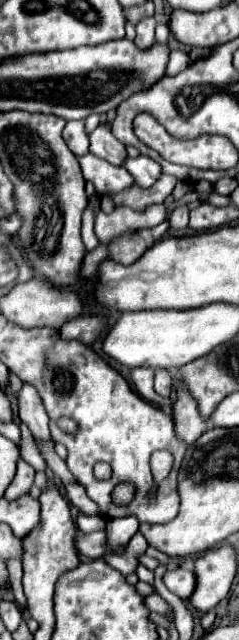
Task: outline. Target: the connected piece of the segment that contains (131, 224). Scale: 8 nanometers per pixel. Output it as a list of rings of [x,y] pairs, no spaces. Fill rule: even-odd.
[[[93,194],[89,198],[89,208],[95,214],[95,234],[103,242],[111,242],[117,234],[123,234],[127,230],[139,230],[139,228],[153,228],[167,220],[167,206],[165,204],[153,204],[145,210],[133,210],[129,206],[115,206],[111,214],[105,214],[99,208],[99,196]]]

